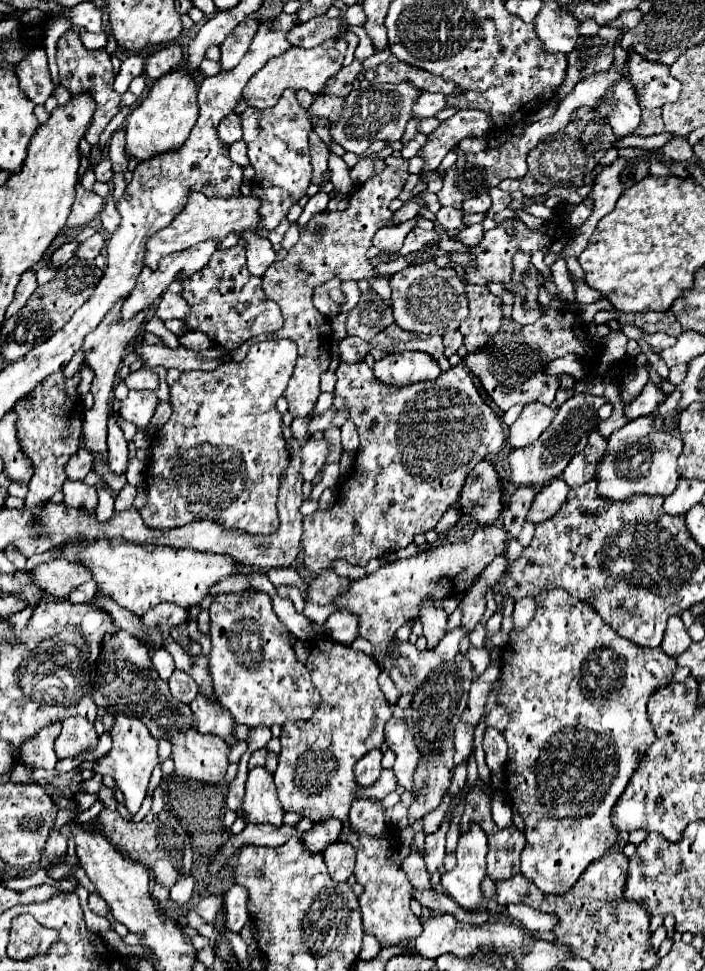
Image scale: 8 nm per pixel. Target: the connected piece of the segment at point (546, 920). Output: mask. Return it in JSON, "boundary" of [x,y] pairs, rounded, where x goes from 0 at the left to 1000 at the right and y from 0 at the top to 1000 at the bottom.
{"boundary":[[[721,932],[712,936],[723,946],[735,949],[743,957],[749,959],[783,959],[789,953],[789,942],[777,942],[777,940],[766,940],[757,934],[749,932]]]}

